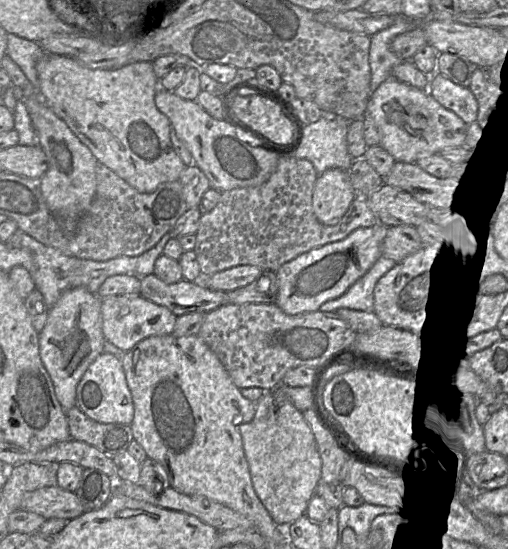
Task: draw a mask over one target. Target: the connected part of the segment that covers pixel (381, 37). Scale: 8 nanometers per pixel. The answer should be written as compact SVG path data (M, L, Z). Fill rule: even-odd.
M398 17L391 26L371 35L369 54L371 70L370 96L381 83L392 76L393 68L403 61L391 48L393 39L397 35L411 31L418 26L416 21Z

